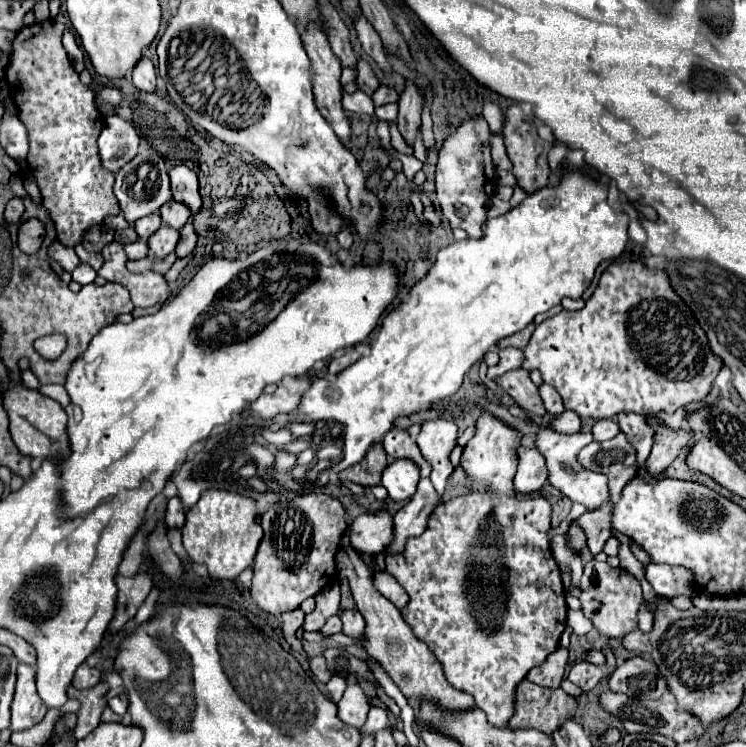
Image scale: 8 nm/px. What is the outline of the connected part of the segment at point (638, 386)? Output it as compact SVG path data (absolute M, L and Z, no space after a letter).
M623 260L613 262L613 264L601 274L599 284L597 284L593 296L585 302L585 306L583 306L581 310L577 310L577 312L567 312L567 310L563 310L563 312L559 312L559 314L555 314L555 316L551 316L551 318L543 320L543 322L535 328L535 332L533 332L533 336L531 336L529 344L527 344L527 348L523 350L523 354L525 354L523 368L525 368L525 370L537 368L537 370L541 372L543 380L549 382L549 384L561 394L561 398L563 398L563 402L565 402L565 408L575 410L575 412L577 412L579 416L583 416L583 418L589 416L589 418L595 418L595 420L613 418L613 416L617 416L617 414L621 414L621 412L635 412L635 414L657 414L657 412L667 412L667 414L673 414L677 408L681 408L681 406L685 406L685 404L689 404L689 402L705 400L707 394L709 394L709 388L711 388L711 384L713 384L713 380L715 380L715 376L717 376L717 372L719 372L719 368L723 366L721 358L713 354L713 350L711 350L711 346L709 346L709 340L707 340L707 334L703 332L703 328L701 328L699 322L695 320L693 312L689 310L689 306L687 306L687 304L677 296L677 292L673 290L667 272L665 272L665 270L657 270L657 268L649 270L643 262L623 262Z

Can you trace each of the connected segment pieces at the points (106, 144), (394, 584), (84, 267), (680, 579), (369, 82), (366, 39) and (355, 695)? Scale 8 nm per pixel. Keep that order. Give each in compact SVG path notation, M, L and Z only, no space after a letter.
M115 114L115 116L105 116L97 144L99 144L101 166L115 174L137 154L139 136L129 122L125 122Z
M385 570L375 572L373 578L375 578L375 588L377 588L385 598L389 598L397 608L403 608L403 606L409 602L407 592L399 586L399 582L397 582L389 572L385 572Z
M79 264L79 266L71 272L71 276L73 276L75 282L79 282L79 284L85 286L85 284L91 284L91 282L95 280L97 272L95 272L95 268L89 266L89 264Z
M647 564L645 566L647 580L657 590L657 594L675 598L679 594L691 596L697 584L693 582L693 572L683 566L669 566L669 564Z
M361 58L361 60L357 62L357 68L359 68L359 74L357 74L357 80L355 80L357 90L361 90L361 92L365 92L367 96L371 96L371 94L379 88L379 80L377 80L377 76L375 76L375 72L371 70L371 66L369 66L367 60Z
M361 14L361 16L357 18L357 22L353 22L353 26L355 26L357 38L359 38L363 50L365 50L385 72L391 72L391 66L389 66L389 62L385 60L385 54L383 54L383 42L381 42L377 30L371 26L371 22Z
M349 682L343 698L337 702L337 708L339 708L337 716L339 716L345 724L349 724L349 726L353 726L353 728L357 728L357 730L363 728L363 724L365 724L365 720L367 720L369 704L367 704L365 692L361 690L361 686L359 686L357 682Z

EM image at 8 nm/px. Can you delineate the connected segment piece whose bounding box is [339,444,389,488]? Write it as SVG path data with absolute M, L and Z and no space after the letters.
M377 444L369 450L369 454L365 456L365 462L361 462L361 466L353 466L353 470L343 470L339 476L341 476L341 480L355 480L355 484L371 488L371 486L381 484L381 474L387 464L389 462L387 462L385 450L381 444Z

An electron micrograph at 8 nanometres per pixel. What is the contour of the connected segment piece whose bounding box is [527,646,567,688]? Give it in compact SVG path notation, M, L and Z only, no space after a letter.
M559 646L555 652L551 652L545 662L533 670L529 670L527 680L547 686L547 688L557 688L563 680L563 670L567 666L567 648Z

